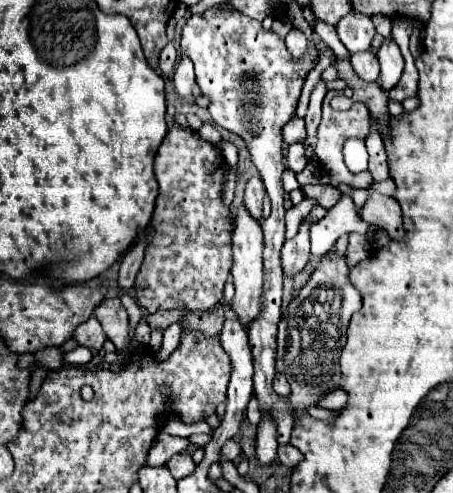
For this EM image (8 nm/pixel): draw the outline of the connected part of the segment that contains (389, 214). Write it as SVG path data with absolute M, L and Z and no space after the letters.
M379 193L369 195L361 215L363 215L363 221L385 229L391 239L401 239L405 235L401 207L393 197L385 197Z

